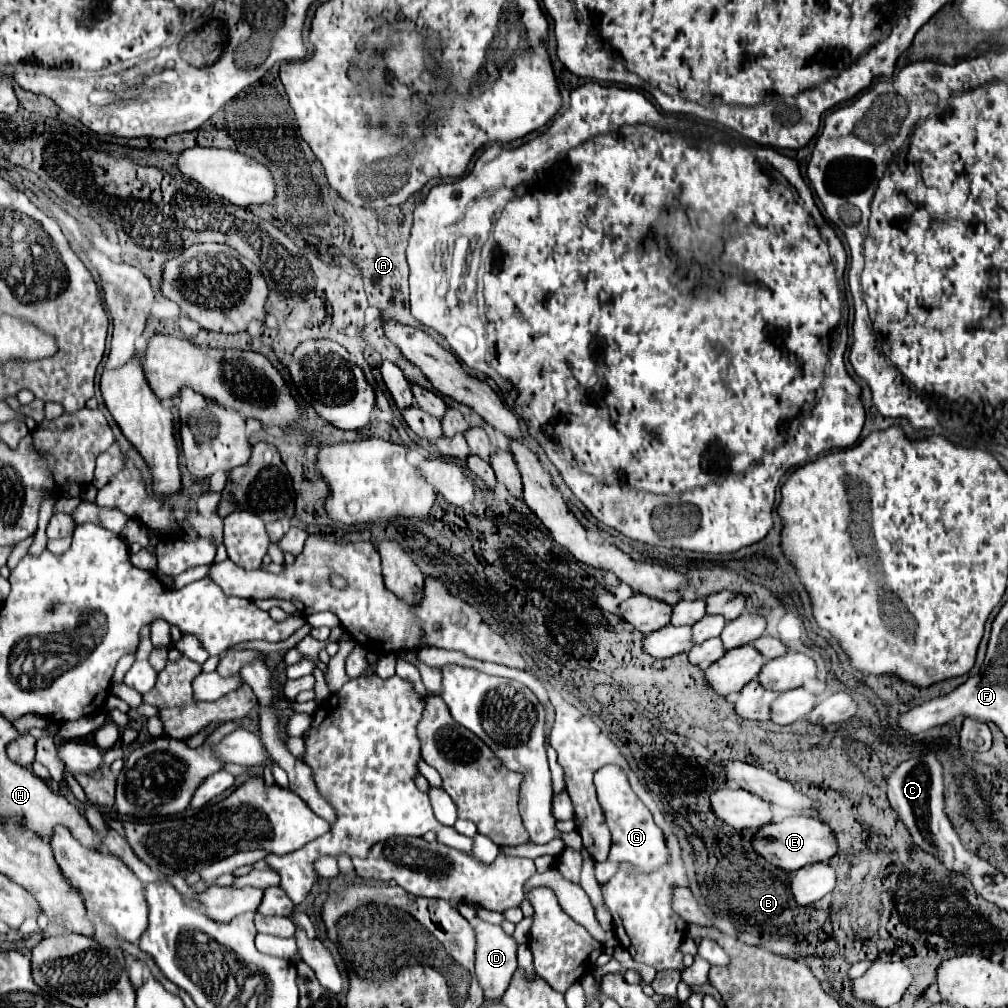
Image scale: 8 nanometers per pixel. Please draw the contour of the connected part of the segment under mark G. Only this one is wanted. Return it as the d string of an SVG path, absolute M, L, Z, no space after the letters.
M619 766L601 768L595 774L595 788L597 788L599 802L603 806L605 818L607 818L607 826L609 826L609 830L613 834L613 846L611 846L609 860L603 862L603 864L597 864L597 868L595 868L599 884L609 880L617 872L619 860L631 862L641 872L651 872L651 870L657 870L661 864L665 864L669 860L669 850L665 846L663 832L653 822L653 816L647 810L647 806L629 788L625 772Z

